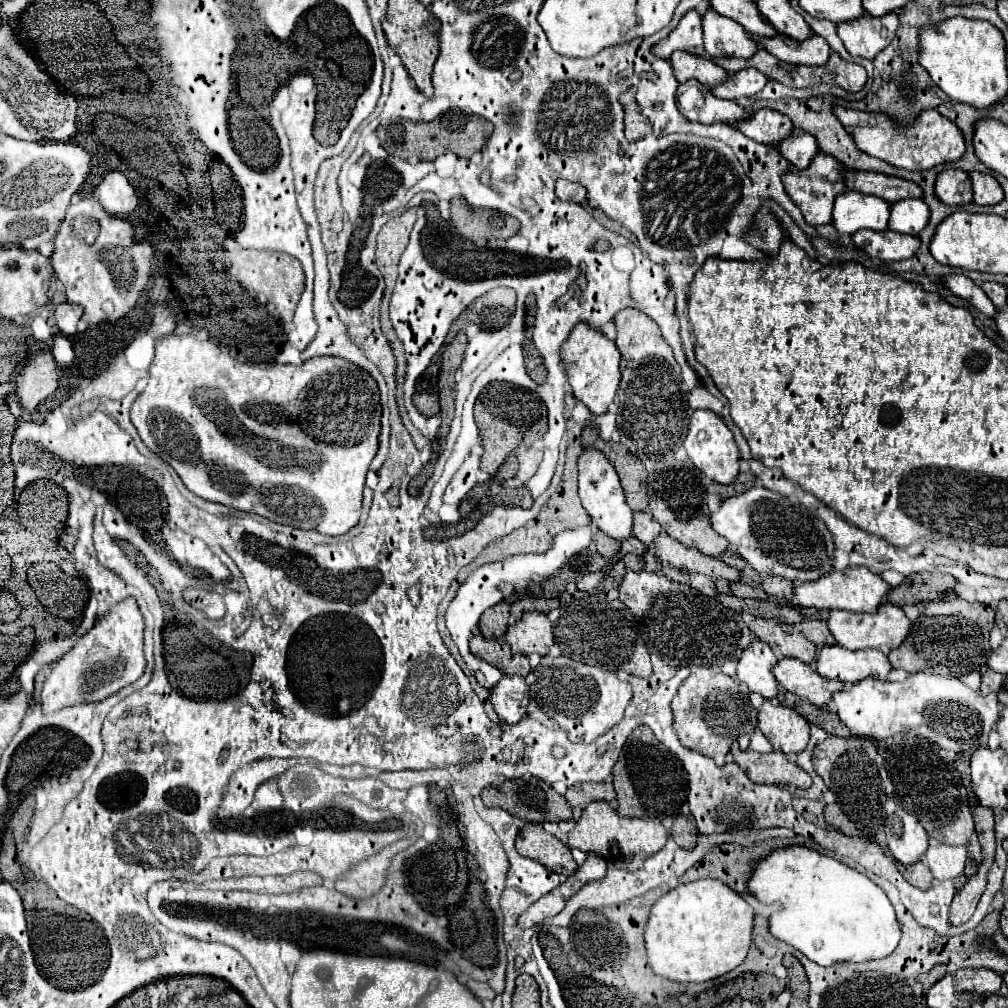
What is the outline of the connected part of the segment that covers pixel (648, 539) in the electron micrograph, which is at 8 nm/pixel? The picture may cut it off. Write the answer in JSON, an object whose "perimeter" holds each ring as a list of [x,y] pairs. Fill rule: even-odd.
{"perimeter":[[[634,512],[634,526],[632,526],[632,530],[634,530],[634,536],[648,546],[660,534],[662,526],[652,518],[650,512]]]}

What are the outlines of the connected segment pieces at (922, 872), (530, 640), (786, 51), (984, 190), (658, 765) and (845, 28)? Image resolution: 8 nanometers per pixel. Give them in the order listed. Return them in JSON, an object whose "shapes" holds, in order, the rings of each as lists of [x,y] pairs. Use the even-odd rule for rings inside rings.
{"shapes":[[[[910,864],[908,868],[900,868],[900,872],[912,886],[918,886],[922,890],[928,890],[932,886],[930,870],[924,868],[924,864]]],[[[526,612],[518,622],[508,626],[506,642],[514,652],[546,656],[554,644],[552,622],[542,612]]],[[[778,34],[774,38],[764,38],[764,48],[774,54],[782,62],[790,64],[804,64],[804,66],[822,66],[828,60],[830,48],[828,42],[822,36],[810,36],[804,42],[786,38],[784,34]]],[[[972,172],[972,186],[974,186],[974,202],[978,206],[994,206],[996,202],[1002,202],[1004,190],[996,182],[994,176],[982,174],[982,172]]],[[[638,726],[626,740],[618,762],[612,768],[618,814],[628,818],[640,816],[678,816],[686,812],[686,772],[682,764],[656,740],[648,726]]],[[[886,14],[882,18],[864,16],[854,22],[844,22],[838,26],[838,36],[844,42],[850,56],[860,56],[874,60],[894,38],[898,28],[898,16]]]]}

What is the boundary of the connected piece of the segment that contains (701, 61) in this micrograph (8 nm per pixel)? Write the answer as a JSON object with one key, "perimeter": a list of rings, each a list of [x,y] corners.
{"perimeter":[[[676,52],[670,56],[670,64],[674,66],[674,74],[676,74],[678,82],[688,82],[690,78],[696,78],[708,90],[712,90],[714,86],[718,86],[718,84],[726,82],[726,78],[730,78],[730,74],[726,74],[726,70],[722,70],[722,66],[714,66],[712,58]]]}

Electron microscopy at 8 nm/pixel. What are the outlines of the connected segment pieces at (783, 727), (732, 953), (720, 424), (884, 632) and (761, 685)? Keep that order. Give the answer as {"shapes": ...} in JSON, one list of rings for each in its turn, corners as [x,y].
{"shapes":[[[[764,700],[758,710],[758,728],[770,740],[774,750],[784,754],[798,754],[806,748],[810,738],[810,724],[796,710]]],[[[696,880],[690,884],[680,884],[666,892],[654,908],[650,908],[650,918],[644,930],[646,958],[654,974],[674,980],[674,982],[706,982],[724,972],[734,970],[748,952],[752,942],[752,918],[754,910],[748,906],[732,888],[718,880]]],[[[694,410],[688,426],[688,436],[684,440],[684,448],[688,452],[688,458],[700,472],[704,472],[708,478],[720,482],[720,484],[730,484],[734,482],[738,474],[738,446],[732,438],[730,428],[724,424],[724,420],[710,412],[710,410]]],[[[886,602],[878,606],[874,614],[854,614],[846,610],[832,610],[828,618],[828,630],[834,636],[836,644],[848,648],[848,650],[862,650],[862,648],[880,648],[880,650],[892,650],[904,642],[904,638],[910,632],[910,620],[904,616],[902,608]]],[[[754,638],[748,646],[746,652],[742,652],[742,656],[738,658],[738,666],[736,666],[736,678],[744,684],[748,684],[748,688],[752,692],[762,694],[764,698],[774,698],[780,690],[774,674],[770,672],[770,668],[776,664],[776,654],[770,650],[770,646],[766,646],[766,642]]]]}

